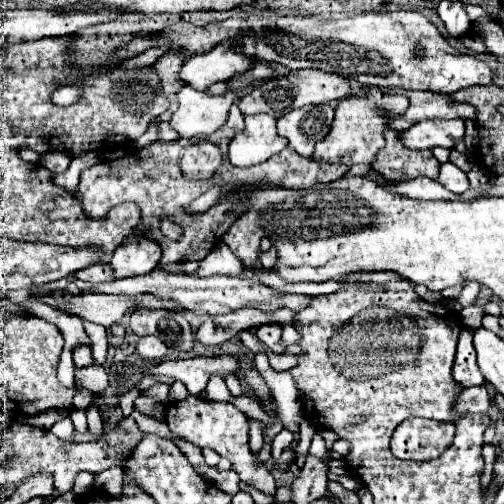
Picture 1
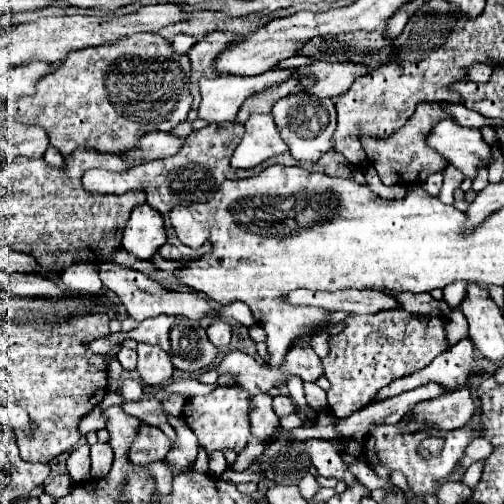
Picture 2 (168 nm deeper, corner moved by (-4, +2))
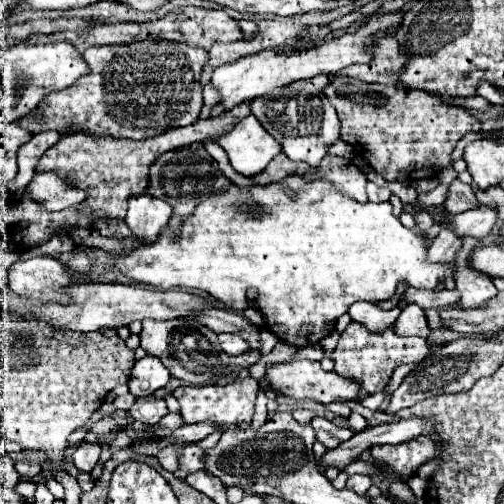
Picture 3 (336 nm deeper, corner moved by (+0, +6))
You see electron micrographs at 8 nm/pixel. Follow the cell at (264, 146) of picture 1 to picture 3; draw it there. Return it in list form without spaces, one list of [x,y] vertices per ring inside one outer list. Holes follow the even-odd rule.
[[[249,114],[229,134],[215,138],[227,152],[235,172],[243,176],[259,174],[281,152],[279,142],[261,126],[261,122]]]

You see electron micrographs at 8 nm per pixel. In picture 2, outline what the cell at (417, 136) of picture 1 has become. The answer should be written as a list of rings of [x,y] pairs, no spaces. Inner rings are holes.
[[[443,120],[431,130],[427,142],[471,180],[479,168],[489,168],[491,164],[491,148],[475,128],[463,128]]]

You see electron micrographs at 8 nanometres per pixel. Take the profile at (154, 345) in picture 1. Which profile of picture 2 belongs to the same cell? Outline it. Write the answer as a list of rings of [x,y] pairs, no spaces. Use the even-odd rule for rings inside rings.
[[[139,344],[137,354],[137,374],[143,386],[163,386],[173,376],[173,364],[169,360],[169,354],[163,352],[159,346]]]

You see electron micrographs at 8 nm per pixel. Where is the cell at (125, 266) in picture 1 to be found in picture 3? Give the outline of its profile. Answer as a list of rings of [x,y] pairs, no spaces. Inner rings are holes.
[[[151,194],[131,198],[125,224],[139,242],[155,242],[171,218],[171,206]]]

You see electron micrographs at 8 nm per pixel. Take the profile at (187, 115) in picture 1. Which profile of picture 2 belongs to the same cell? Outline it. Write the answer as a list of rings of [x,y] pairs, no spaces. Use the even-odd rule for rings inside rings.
[[[275,68],[275,70],[269,70],[261,76],[233,76],[233,74],[227,74],[227,76],[219,76],[219,78],[203,78],[199,80],[199,86],[201,86],[201,106],[199,106],[199,118],[207,120],[209,124],[223,124],[223,122],[233,122],[241,104],[253,96],[253,94],[259,94],[275,84],[281,84],[283,80],[291,78],[293,70],[281,70],[281,68]]]

